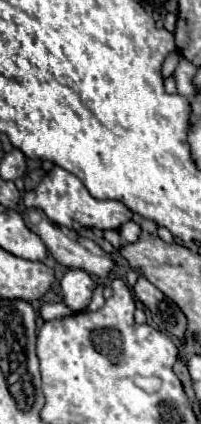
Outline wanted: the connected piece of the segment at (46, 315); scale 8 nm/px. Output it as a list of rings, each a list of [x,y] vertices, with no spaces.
[[[43,303],[41,305],[41,317],[45,321],[49,319],[59,319],[59,317],[65,317],[65,315],[71,315],[73,311],[65,305],[65,303]]]

